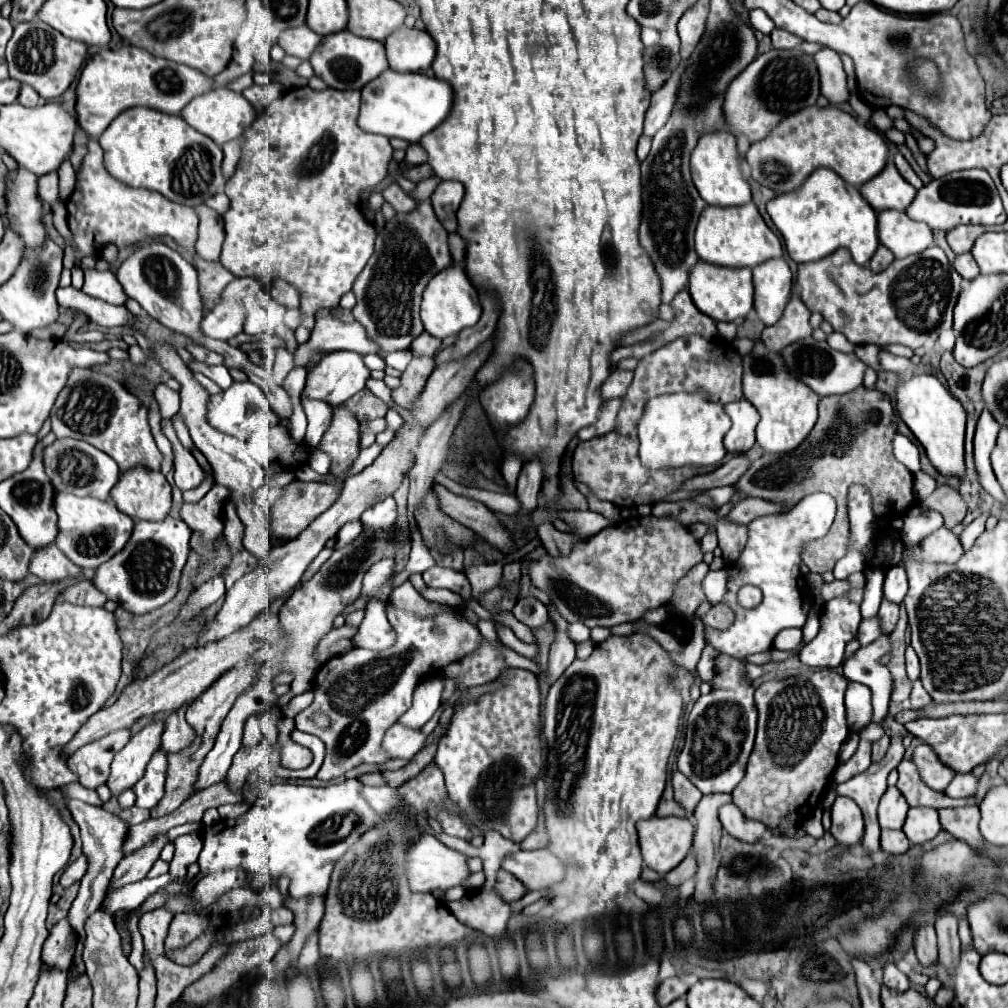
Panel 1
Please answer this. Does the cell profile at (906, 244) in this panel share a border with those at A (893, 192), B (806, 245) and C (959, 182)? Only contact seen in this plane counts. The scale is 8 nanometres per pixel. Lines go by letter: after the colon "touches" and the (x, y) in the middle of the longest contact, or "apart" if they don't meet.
A: touches (891, 210)
B: touches (877, 229)
C: touches (919, 221)

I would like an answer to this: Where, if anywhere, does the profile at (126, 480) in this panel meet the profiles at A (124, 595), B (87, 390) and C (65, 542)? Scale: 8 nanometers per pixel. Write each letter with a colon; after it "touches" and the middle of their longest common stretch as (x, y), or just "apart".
A: touches (152, 521)
B: touches (141, 467)
C: touches (122, 511)

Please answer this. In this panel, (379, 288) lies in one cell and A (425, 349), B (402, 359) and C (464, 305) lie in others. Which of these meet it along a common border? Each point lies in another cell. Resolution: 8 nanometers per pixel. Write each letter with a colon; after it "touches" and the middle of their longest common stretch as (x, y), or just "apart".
A: touches (415, 339)
B: touches (396, 350)
C: touches (422, 295)

